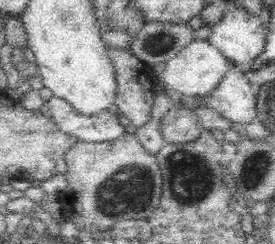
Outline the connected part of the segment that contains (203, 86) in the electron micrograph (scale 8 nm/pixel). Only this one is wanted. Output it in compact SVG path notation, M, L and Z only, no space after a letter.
M193 39L178 52L178 55L165 61L165 71L159 81L167 92L176 97L206 96L218 85L220 78L225 75L229 67L230 61L208 39Z

